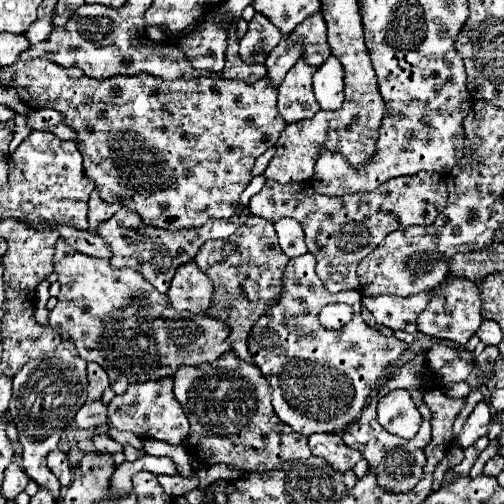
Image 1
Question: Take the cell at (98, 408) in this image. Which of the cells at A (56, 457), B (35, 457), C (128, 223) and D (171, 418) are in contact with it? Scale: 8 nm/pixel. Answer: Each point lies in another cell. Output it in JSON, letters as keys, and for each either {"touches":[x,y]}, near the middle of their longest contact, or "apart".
{"A":"apart","B":{"touches":[77,412]},"C":"apart","D":{"touches":[107,414]}}

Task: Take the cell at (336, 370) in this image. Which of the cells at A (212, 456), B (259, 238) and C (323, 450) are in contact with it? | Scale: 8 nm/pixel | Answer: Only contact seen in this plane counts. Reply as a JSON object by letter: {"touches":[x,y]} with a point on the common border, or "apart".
{"A":{"touches":[271,402]},"B":{"touches":[266,312]},"C":{"touches":[323,432]}}

